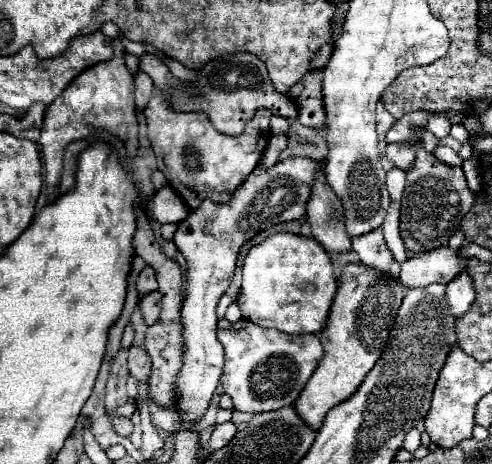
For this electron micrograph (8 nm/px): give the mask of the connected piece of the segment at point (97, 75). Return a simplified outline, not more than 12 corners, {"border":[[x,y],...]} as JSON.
{"border":[[120,39],[44,115],[50,201],[68,143],[92,129],[138,147],[134,77]]}

